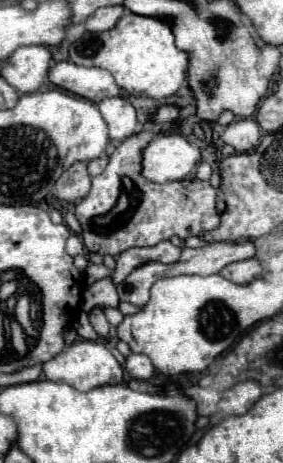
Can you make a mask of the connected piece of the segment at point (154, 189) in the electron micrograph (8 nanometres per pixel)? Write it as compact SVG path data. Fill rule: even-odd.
M163 105L143 127L141 133L125 139L117 145L115 153L109 157L107 169L93 177L91 191L75 207L75 217L81 223L81 239L91 253L99 255L119 255L129 247L149 247L159 241L171 239L173 235L187 239L201 235L203 207L189 199L189 189L181 181L153 183L141 175L141 151L157 135L167 133L177 127L179 109L175 105ZM129 157L129 163L123 161Z

